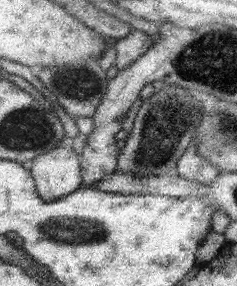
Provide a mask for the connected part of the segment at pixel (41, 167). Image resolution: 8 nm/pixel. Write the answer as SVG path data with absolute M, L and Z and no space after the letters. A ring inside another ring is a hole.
M70 143L66 146L54 148L30 161L30 171L33 173L34 183L37 184L38 196L44 201L61 199L80 188L81 163L80 156L72 150Z

